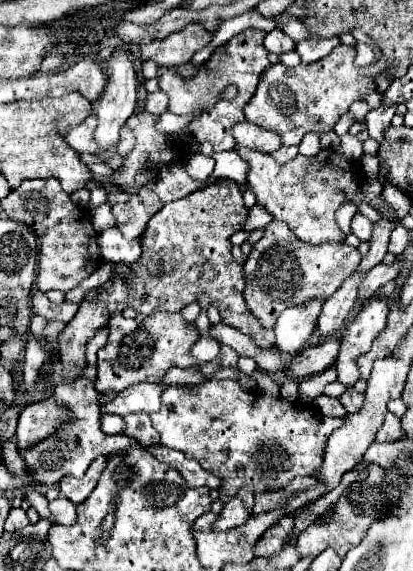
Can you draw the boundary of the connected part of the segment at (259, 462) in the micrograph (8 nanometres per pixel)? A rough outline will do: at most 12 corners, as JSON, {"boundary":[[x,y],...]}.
{"boundary":[[234,380],[170,386],[160,444],[222,480],[316,476],[346,418]]}

